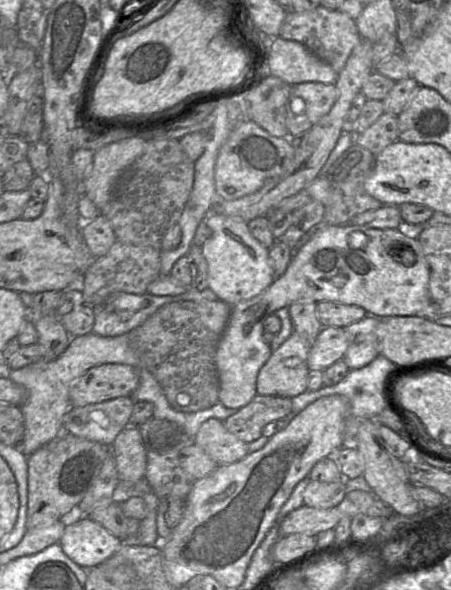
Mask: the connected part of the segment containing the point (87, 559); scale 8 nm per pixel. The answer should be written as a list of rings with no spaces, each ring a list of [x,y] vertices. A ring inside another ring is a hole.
[[[85,516],[65,526],[59,544],[73,562],[89,570],[113,556],[124,542]]]

